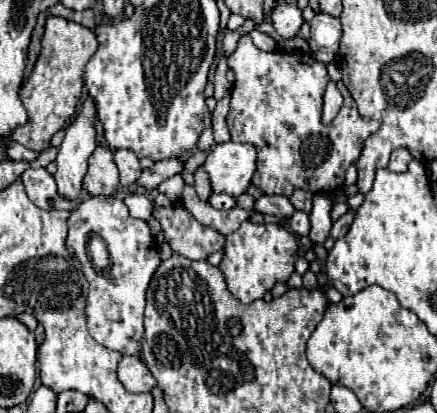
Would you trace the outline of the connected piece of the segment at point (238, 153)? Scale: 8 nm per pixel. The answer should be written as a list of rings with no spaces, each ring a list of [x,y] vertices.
[[[233,141],[215,145],[203,163],[213,193],[227,193],[231,197],[245,193],[255,173],[255,159],[257,151],[253,145]]]

